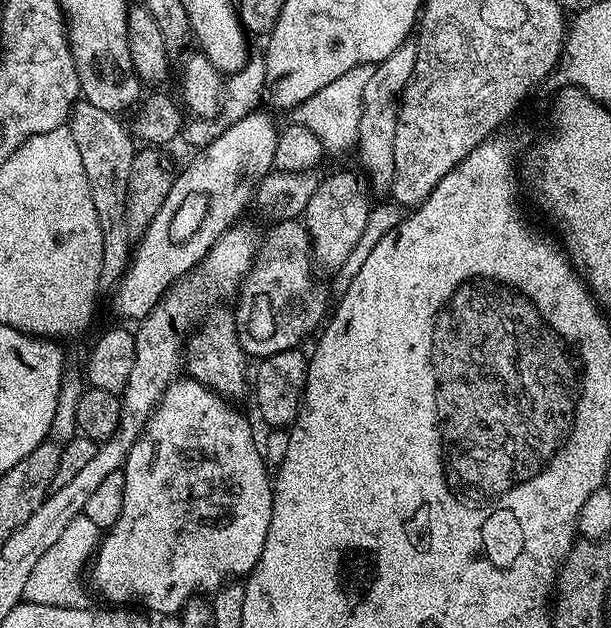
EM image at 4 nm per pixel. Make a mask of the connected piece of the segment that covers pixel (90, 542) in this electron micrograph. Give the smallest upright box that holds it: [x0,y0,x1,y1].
[24,515,102,607]

